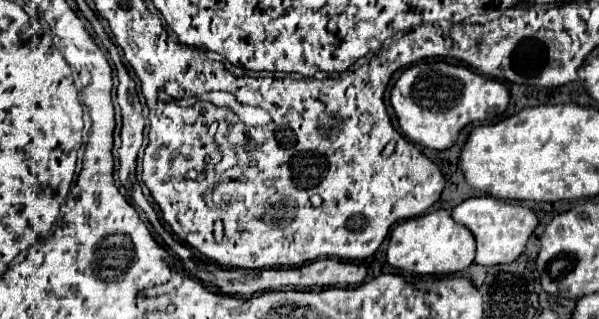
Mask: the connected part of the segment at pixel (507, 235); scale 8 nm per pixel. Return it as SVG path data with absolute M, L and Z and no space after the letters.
M490 196L468 198L460 202L456 208L452 208L450 214L458 224L466 226L474 234L474 240L476 240L476 260L474 262L482 266L514 262L524 252L524 246L538 224L530 208L508 204L504 200L496 200Z

